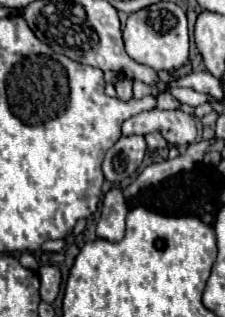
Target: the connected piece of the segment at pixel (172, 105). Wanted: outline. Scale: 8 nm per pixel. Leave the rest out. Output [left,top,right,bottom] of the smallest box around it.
[156,92,180,110]

